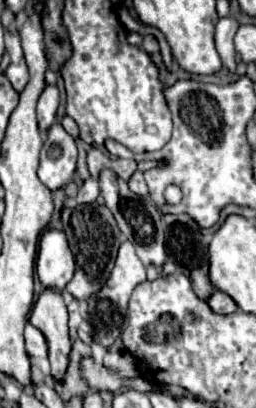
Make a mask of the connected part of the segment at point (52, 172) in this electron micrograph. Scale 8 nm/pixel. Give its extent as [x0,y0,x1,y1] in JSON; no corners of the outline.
[39,122,77,192]

